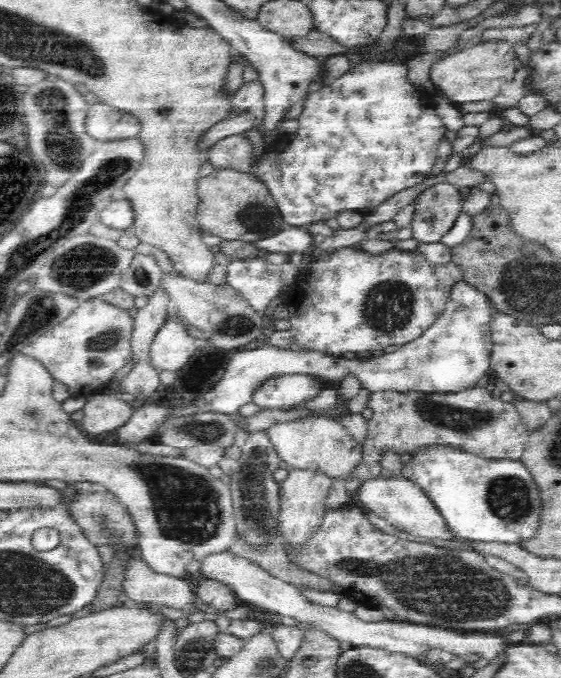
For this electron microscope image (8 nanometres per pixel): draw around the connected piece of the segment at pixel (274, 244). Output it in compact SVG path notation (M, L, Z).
M287 228L275 232L269 238L252 243L258 251L271 253L313 253L313 240L304 228Z

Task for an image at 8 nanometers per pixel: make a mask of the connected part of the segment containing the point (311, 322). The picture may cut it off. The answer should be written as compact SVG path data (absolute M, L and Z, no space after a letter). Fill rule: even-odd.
M347 247L318 254L306 272L301 272L297 282L288 289L288 298L283 304L288 308L290 328L270 334L270 344L277 350L297 354L332 356L333 358L354 357L359 352L383 350L388 346L403 346L416 340L445 310L450 294L464 278L452 262L436 264L426 260L422 252L404 252L395 248L378 256Z

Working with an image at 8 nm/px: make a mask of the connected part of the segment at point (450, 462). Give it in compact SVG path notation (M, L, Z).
M440 444L420 446L410 455L398 476L421 488L454 538L518 544L534 532L540 512L539 491L520 461L490 460Z

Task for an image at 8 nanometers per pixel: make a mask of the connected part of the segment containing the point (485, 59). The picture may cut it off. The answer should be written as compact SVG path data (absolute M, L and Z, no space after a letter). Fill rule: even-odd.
M504 40L484 41L438 59L429 70L428 81L439 90L439 95L454 106L461 106L466 102L492 100L498 96L502 84L514 78L517 71L513 64L515 58L512 44Z

